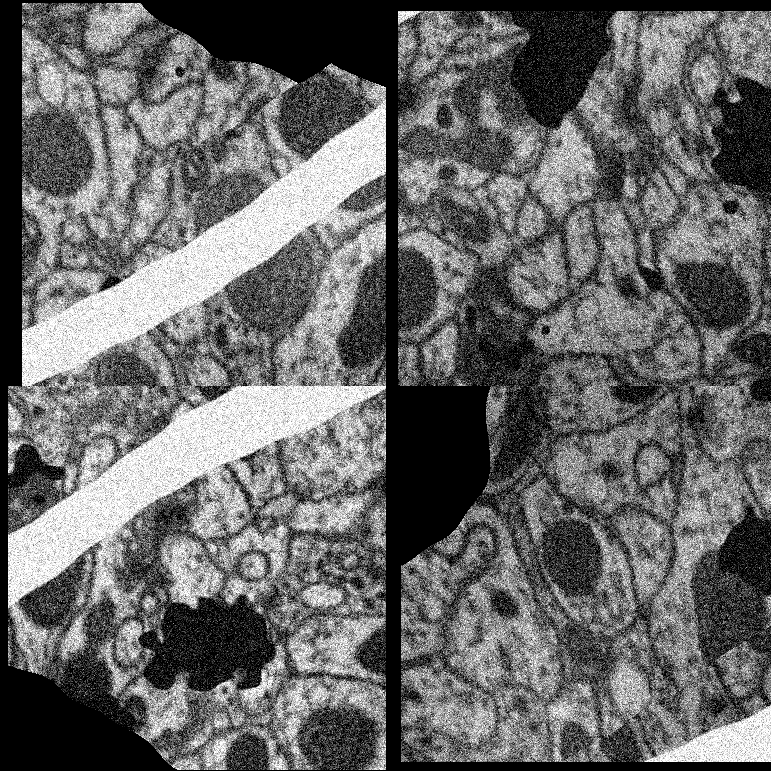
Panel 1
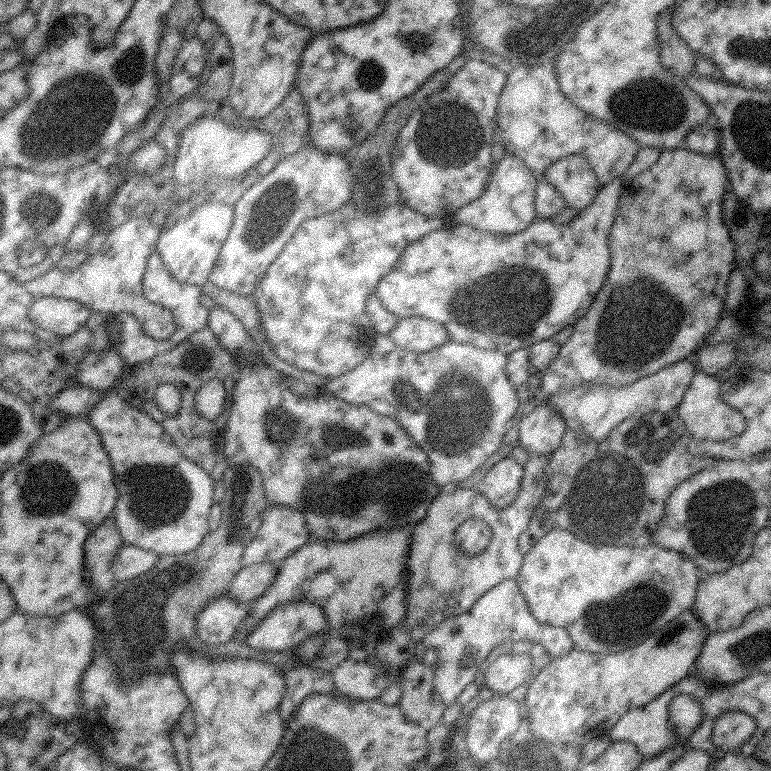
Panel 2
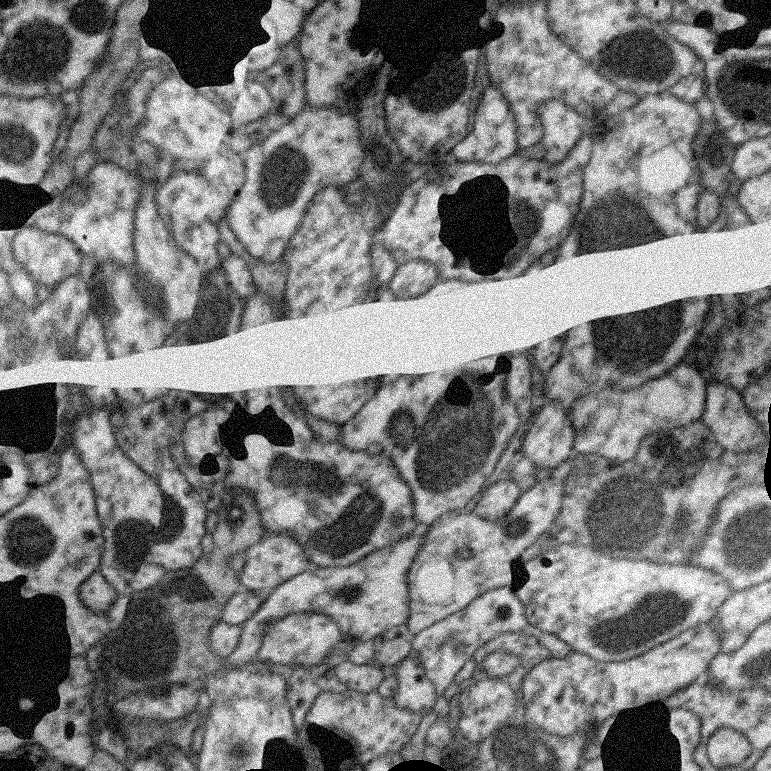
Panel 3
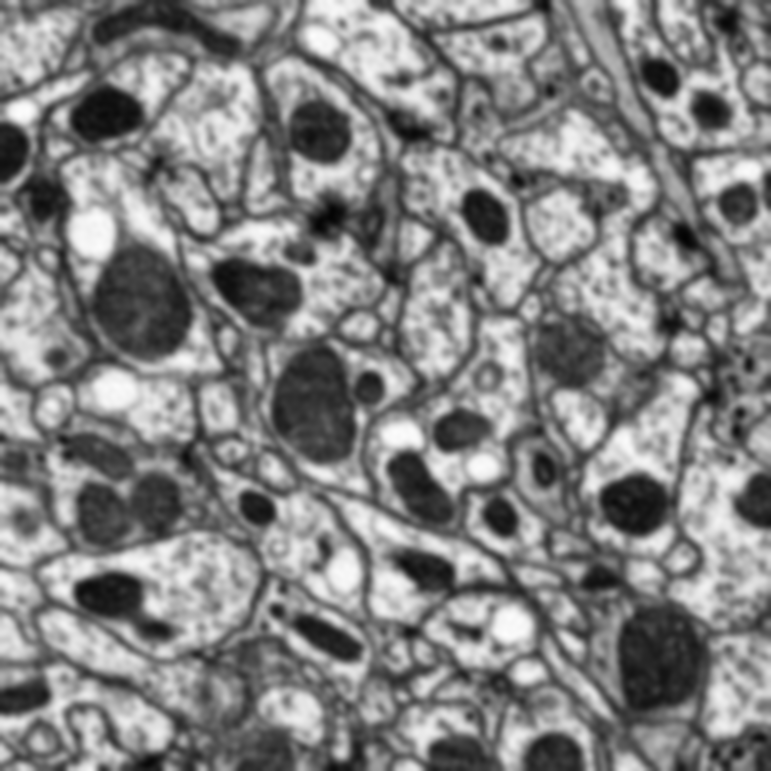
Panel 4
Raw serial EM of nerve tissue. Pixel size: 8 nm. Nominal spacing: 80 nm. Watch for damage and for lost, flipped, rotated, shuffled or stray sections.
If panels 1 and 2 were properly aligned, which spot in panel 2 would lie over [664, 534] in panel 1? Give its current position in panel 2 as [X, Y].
[524, 220]

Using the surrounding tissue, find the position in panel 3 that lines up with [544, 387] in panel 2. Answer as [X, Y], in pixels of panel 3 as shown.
[545, 399]

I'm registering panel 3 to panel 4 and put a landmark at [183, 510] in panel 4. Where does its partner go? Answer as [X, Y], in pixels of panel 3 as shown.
[594, 525]

